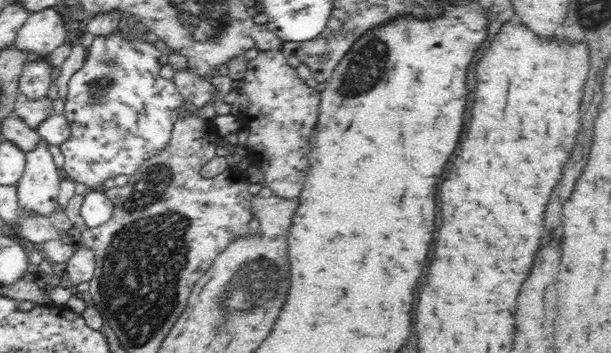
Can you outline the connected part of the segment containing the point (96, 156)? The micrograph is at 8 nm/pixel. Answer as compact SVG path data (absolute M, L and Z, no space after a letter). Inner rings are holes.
M116 30L112 35L98 35L94 37L94 40L90 46L87 47L86 58L84 64L80 70L77 70L67 82L67 97L65 98L66 104L64 104L63 115L67 118L70 125L70 138L67 138L62 144L59 144L62 156L64 157L63 169L66 172L68 179L77 182L82 182L92 188L92 190L101 189L100 184L106 182L111 184L112 179L116 176L130 176L134 174L145 160L158 154L163 148L166 148L168 142L170 142L172 126L177 121L178 112L186 104L186 100L179 93L176 83L173 79L168 79L160 76L160 69L162 65L158 61L158 58L164 53L163 46L156 42L146 43L142 38L138 38L138 35L134 35L134 39L124 38L124 34L120 30Z

